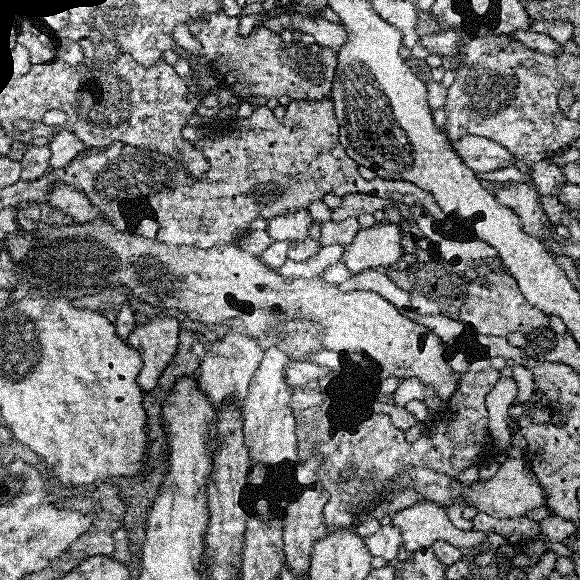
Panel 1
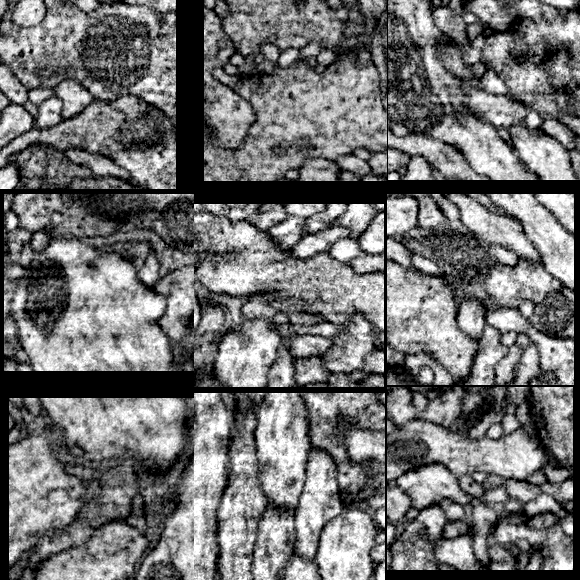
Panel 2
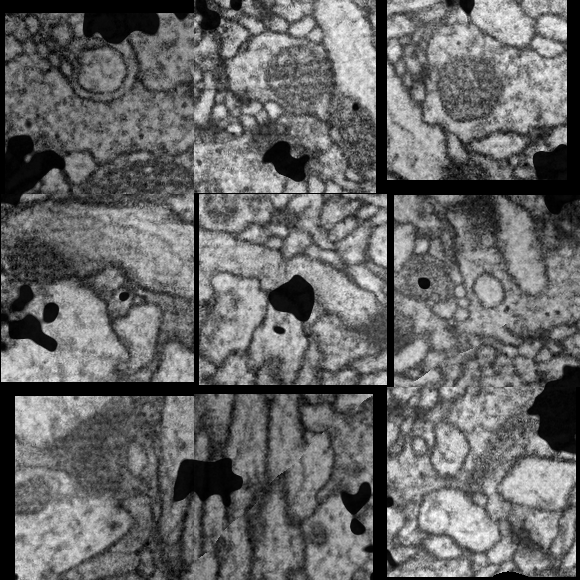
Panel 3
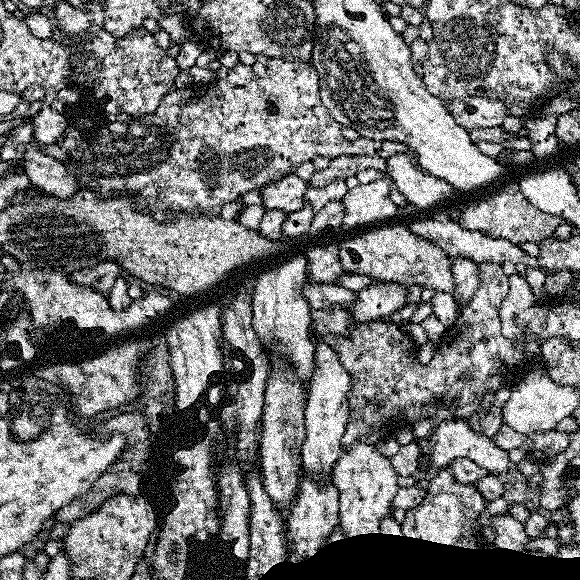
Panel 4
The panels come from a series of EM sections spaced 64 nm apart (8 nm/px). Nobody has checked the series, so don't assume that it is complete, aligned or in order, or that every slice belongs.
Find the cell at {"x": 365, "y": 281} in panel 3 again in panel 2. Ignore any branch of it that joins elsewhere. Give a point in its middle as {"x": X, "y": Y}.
{"x": 343, "y": 250}

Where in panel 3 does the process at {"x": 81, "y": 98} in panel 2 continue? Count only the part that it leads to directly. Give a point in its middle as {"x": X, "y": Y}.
{"x": 78, "y": 167}

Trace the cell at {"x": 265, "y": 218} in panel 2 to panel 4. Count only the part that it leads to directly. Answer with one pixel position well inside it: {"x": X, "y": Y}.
{"x": 250, "y": 217}

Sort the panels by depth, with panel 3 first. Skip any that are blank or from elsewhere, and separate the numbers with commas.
3, 4, 1, 2

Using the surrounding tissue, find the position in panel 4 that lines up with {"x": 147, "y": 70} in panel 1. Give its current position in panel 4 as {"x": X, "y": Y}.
{"x": 121, "y": 37}

